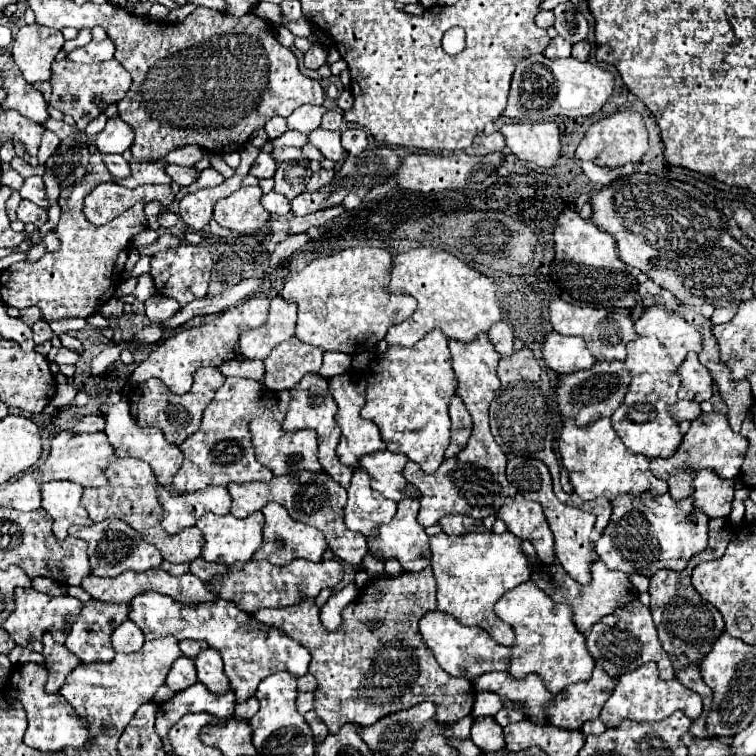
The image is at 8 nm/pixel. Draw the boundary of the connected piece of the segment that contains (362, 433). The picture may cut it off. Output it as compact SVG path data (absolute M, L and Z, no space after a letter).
M349 369L341 375L335 375L333 379L329 379L329 389L331 389L331 395L333 399L337 401L339 405L339 411L335 415L335 421L339 423L341 427L341 443L337 445L337 457L341 459L343 465L351 467L351 469L357 469L359 467L359 461L363 455L367 453L375 453L375 451L383 451L385 449L385 441L381 439L381 433L379 433L379 427L373 423L373 421L367 421L359 415L359 411L363 409L365 405L365 379L361 373L357 373L355 369Z

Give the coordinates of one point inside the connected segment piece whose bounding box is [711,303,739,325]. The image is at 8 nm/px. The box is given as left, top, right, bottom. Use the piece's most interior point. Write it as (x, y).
(721, 315)

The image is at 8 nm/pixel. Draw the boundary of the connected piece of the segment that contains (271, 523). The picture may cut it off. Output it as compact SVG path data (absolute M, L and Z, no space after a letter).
M267 503L263 509L265 515L265 525L263 525L263 543L261 547L255 551L253 559L265 559L273 565L285 565L293 559L309 559L309 561L321 561L323 553L327 551L327 539L323 535L323 531L317 531L311 525L305 525L301 521L295 521L289 517L287 509L279 503Z

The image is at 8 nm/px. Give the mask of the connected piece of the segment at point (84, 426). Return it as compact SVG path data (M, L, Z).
M85 415L77 425L75 425L75 433L95 433L95 431L103 431L105 427L105 419L99 415Z

